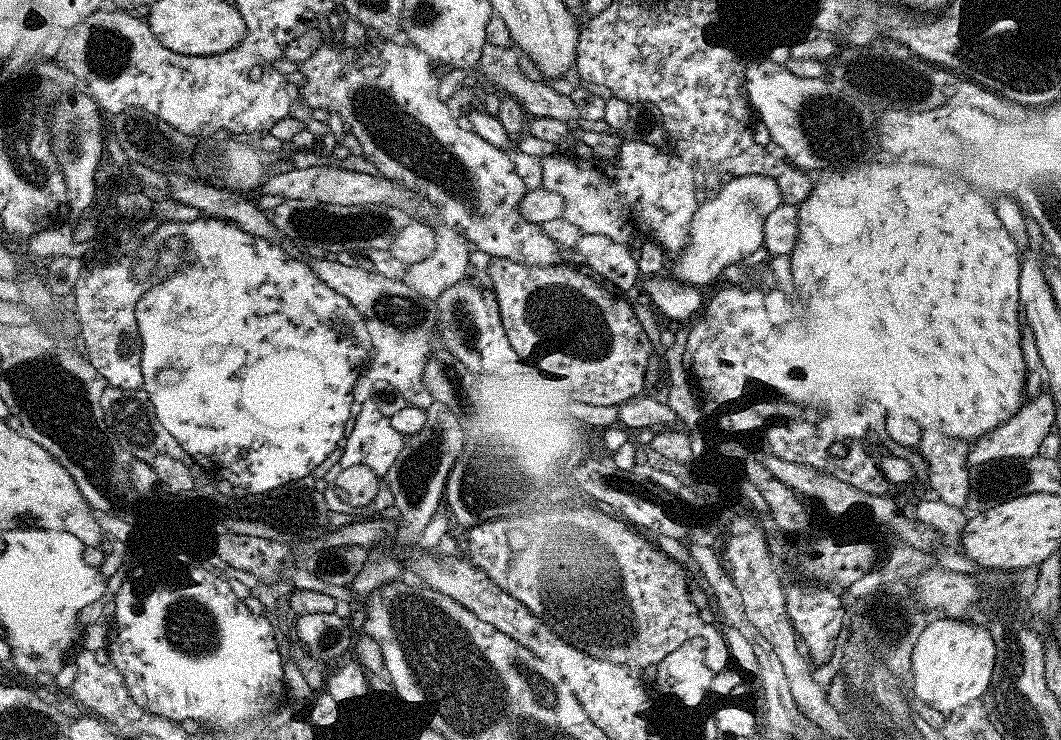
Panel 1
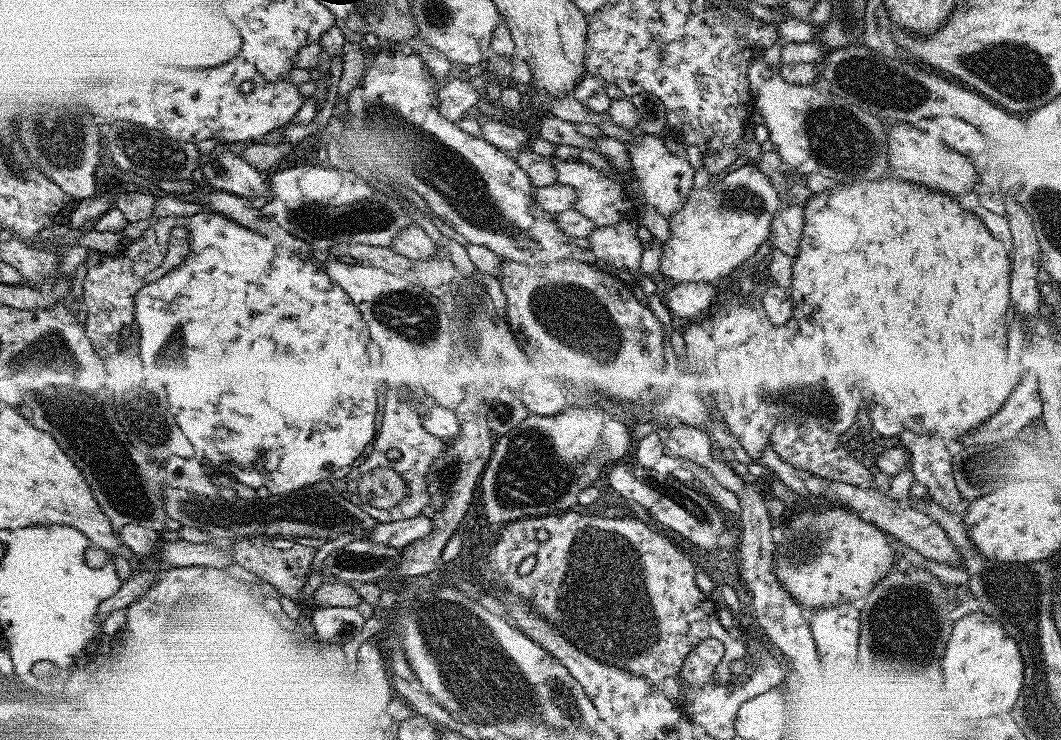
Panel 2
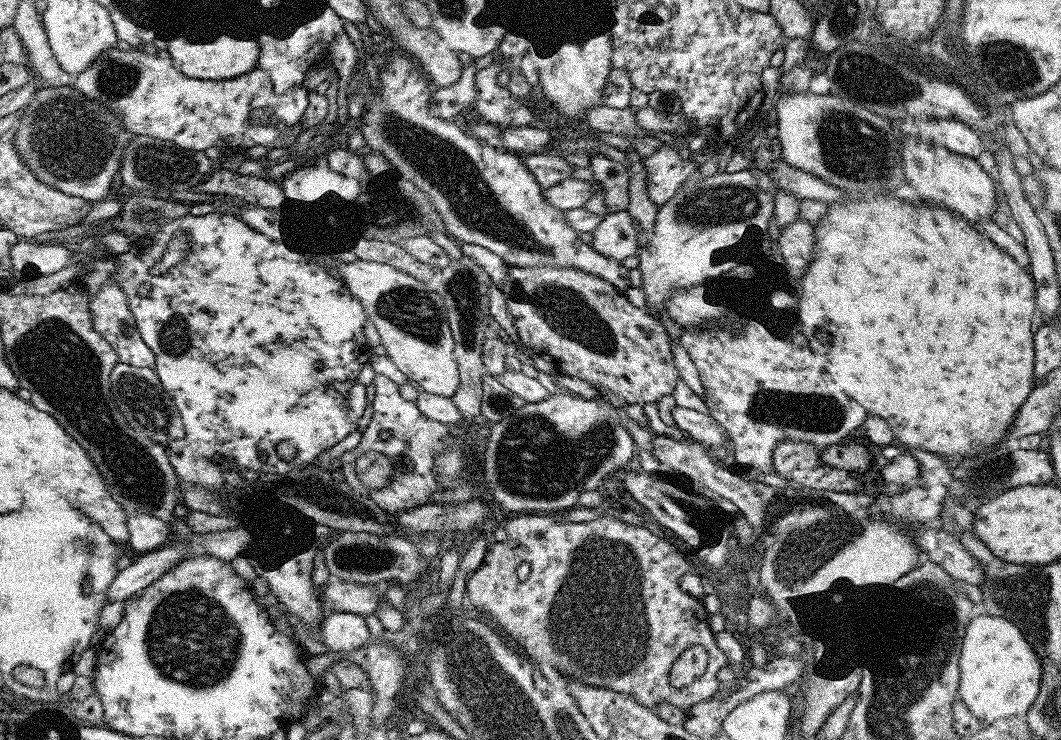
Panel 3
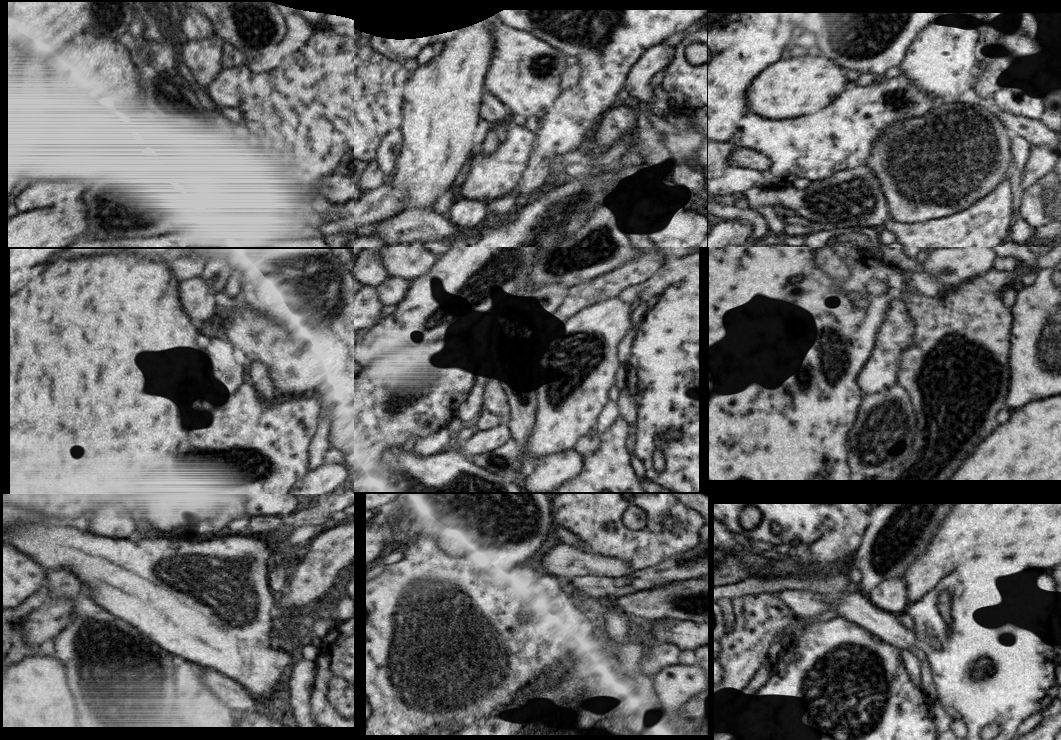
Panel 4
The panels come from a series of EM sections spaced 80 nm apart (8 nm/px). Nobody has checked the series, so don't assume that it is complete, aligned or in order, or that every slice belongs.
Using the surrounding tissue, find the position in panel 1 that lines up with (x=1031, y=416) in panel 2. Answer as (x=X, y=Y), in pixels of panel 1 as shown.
(x=1054, y=426)

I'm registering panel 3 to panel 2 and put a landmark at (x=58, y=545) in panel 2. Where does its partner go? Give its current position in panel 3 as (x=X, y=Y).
(x=54, y=528)

